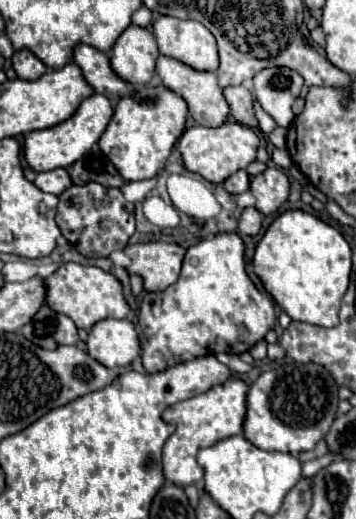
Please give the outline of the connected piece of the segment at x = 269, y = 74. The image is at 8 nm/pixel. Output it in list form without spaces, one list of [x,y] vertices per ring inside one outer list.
[[[267,67],[253,79],[253,91],[261,107],[277,121],[287,127],[293,121],[293,103],[303,87],[303,77],[289,67]]]

